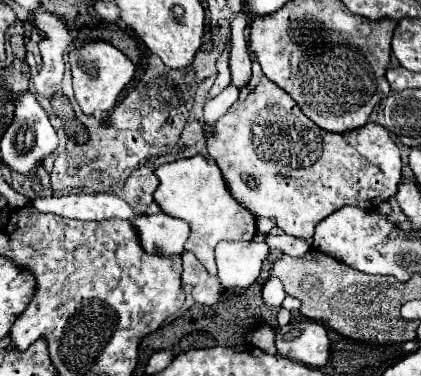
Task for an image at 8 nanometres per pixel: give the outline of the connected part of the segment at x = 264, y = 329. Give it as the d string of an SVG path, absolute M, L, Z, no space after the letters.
M260 322L258 328L254 328L252 332L246 332L246 338L256 348L260 348L260 350L264 350L268 354L276 354L276 348L274 348L274 330L266 322Z

